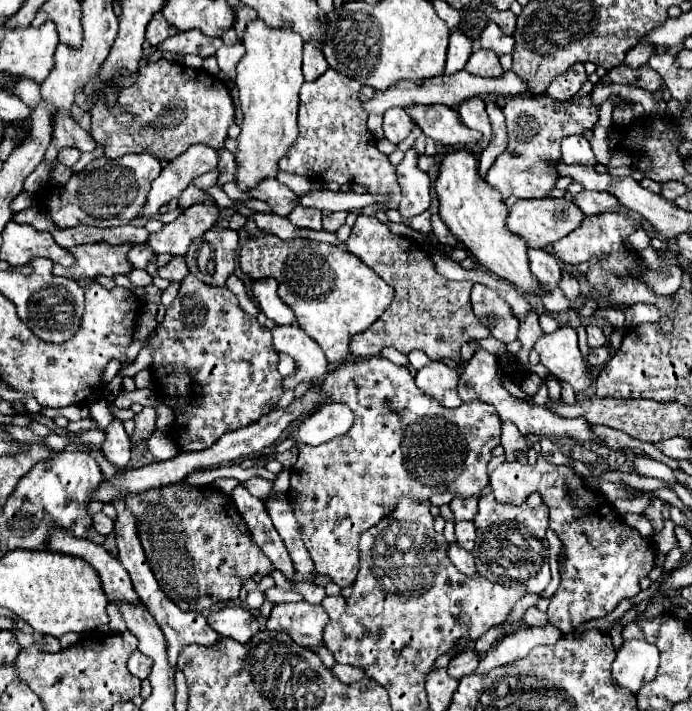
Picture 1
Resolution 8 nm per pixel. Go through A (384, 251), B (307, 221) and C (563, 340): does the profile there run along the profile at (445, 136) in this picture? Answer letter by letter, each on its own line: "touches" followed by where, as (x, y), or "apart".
A: apart
B: apart
C: apart

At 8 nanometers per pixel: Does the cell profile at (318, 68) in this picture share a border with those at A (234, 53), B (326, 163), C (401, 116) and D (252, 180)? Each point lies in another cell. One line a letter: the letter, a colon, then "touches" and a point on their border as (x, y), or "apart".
A: apart
B: touches (317, 77)
C: apart
D: touches (302, 62)

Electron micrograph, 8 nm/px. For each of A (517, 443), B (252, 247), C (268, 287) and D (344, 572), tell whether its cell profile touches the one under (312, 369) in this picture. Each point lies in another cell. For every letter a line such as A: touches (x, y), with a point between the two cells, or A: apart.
A: apart
B: touches (315, 342)
C: touches (286, 325)
D: touches (324, 374)

